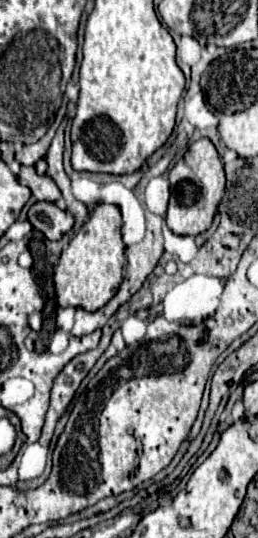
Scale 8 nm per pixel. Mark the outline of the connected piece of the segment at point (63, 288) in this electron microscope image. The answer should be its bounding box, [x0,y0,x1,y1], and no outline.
[54,203,124,311]

